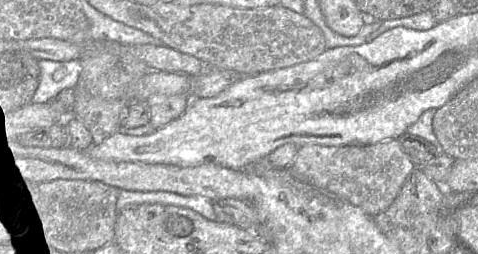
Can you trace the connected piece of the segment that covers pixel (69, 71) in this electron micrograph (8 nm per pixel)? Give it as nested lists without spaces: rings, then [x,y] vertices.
[[[40,60],[40,68],[40,82],[33,103],[52,102],[63,89],[75,88],[82,70],[82,61]]]

